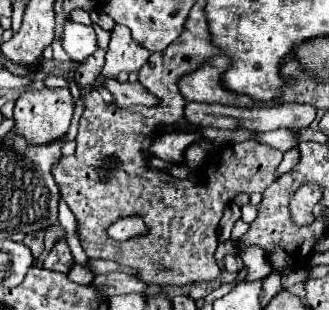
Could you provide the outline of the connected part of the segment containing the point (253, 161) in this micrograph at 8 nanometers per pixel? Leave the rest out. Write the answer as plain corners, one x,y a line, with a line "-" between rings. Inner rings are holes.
188,18
180,38
174,40
164,52
150,54
148,62
138,72
138,81
142,86
158,96
160,104
156,108
132,106
122,110
116,104
106,104
96,90
84,96
84,114
75,139
78,148
72,156
60,158
54,168
54,180
78,222
78,238
90,258
114,260
130,266
138,270
140,280
160,286
184,286
218,278
220,268
214,260
214,252
218,246
216,228
224,206
240,192
264,192
276,180
276,168
282,162
282,152
254,140
224,148
220,154
216,152
210,164
203,169
204,186
188,180
176,180
146,166
148,148
154,138
162,134
158,126
170,122
186,124
186,102
180,96
176,82
186,72
198,68
204,58
216,56
218,52
220,50
208,38
206,20
-
134,214
142,216
150,228
146,236
126,242
108,238
108,224

